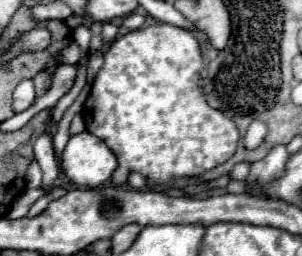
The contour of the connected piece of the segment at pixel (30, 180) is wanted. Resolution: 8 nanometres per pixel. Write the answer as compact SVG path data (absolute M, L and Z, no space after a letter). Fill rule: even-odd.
M35 160L31 162L31 166L27 168L25 175L25 182L28 188L40 188L43 178L43 172Z

